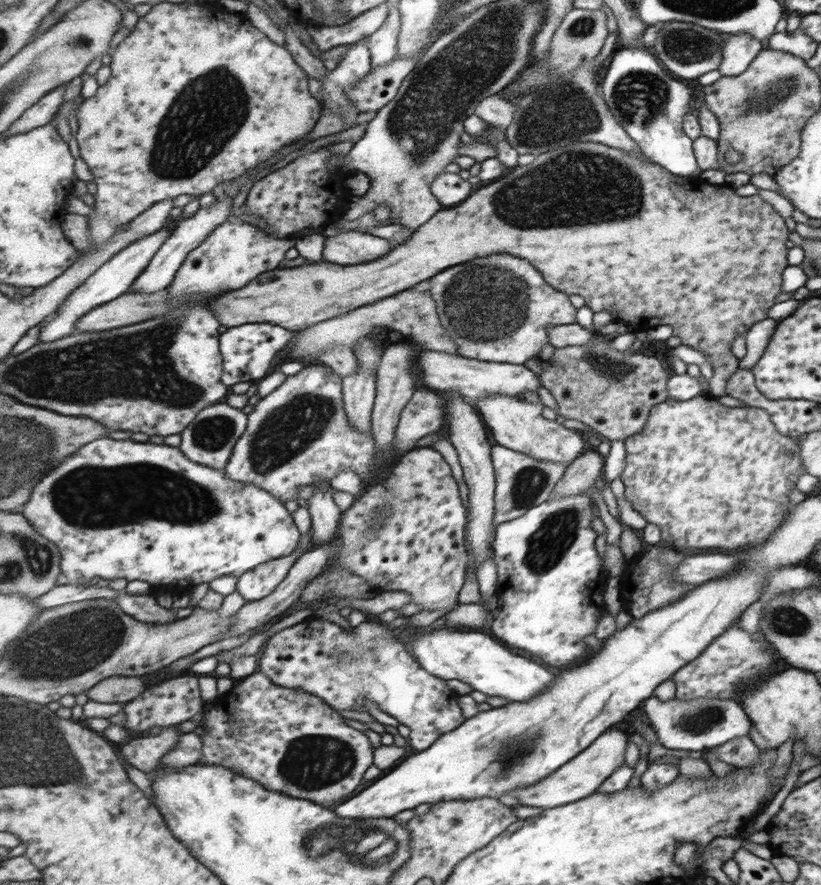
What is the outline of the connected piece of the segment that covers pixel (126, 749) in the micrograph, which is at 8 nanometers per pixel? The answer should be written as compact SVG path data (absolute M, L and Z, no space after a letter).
M173 725L164 728L158 735L134 738L118 749L125 761L148 775L160 766L161 760L177 745L183 734L177 725Z

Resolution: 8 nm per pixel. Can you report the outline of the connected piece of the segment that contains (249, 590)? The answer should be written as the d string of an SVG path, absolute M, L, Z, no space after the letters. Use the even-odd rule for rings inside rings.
M312 533L302 534L297 550L285 558L276 558L238 577L237 592L248 601L268 597L283 582L299 558L313 548Z

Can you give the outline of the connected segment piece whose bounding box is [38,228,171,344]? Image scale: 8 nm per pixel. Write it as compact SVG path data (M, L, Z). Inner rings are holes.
M163 228L152 237L143 238L143 240L135 241L128 249L121 250L113 258L105 262L100 270L97 270L85 283L79 288L76 288L70 296L65 300L65 303L55 313L55 318L45 325L42 325L39 332L39 343L49 344L62 340L75 334L76 322L84 317L89 311L96 309L102 304L111 302L125 293L130 292L132 284L137 281L137 278L149 267L153 258L159 249L165 245L165 241L170 239L171 230Z

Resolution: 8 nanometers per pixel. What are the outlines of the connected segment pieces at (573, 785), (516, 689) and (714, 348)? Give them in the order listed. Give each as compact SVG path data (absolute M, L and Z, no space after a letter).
M604 730L599 738L592 742L588 749L584 749L580 754L557 769L547 777L537 781L533 785L520 786L510 794L518 801L519 805L537 806L537 808L550 809L556 806L567 805L568 803L583 800L590 794L599 790L599 786L621 765L625 764L625 734L617 730Z
M435 629L430 633L417 631L407 638L413 656L429 674L444 680L459 680L487 697L504 698L508 703L526 702L551 685L553 674L539 664L511 654L499 642L481 632L457 632Z
M577 141L571 145L557 147L534 155L534 159L530 164L517 165L513 167L511 172L508 171L487 185L475 188L460 205L449 207L447 210L441 208L434 217L429 218L429 221L421 225L421 228L411 235L411 239L407 243L394 247L389 255L379 260L354 266L342 266L325 260L317 263L293 263L285 268L278 268L261 274L256 281L245 286L245 288L218 294L217 297L208 300L208 305L213 306L216 311L216 317L227 328L247 326L249 323L275 322L279 327L299 331L315 326L320 322L325 322L330 318L345 315L347 312L357 308L372 305L384 298L392 297L394 294L403 293L407 289L418 287L422 282L427 283L435 274L474 258L493 254L515 255L517 258L527 259L540 272L545 283L549 284L549 286L556 288L558 291L563 291L565 294L582 296L585 304L593 313L601 310L609 311L613 320L624 321L631 331L645 331L663 324L670 326L672 336L677 337L681 341L681 345L702 352L708 358L708 363L712 366L712 375L711 378L708 378L708 395L715 398L727 395L727 380L739 368L738 360L731 353L731 343L735 337L745 334L752 324L767 318L767 311L771 304L774 304L773 300L759 300L759 298L775 298L779 292L782 292L781 272L787 267L787 262L785 262L785 250L787 248L783 246L785 240L787 240L787 228L783 224L783 218L767 202L757 197L756 194L747 197L737 195L733 188L725 185L709 184L701 177L687 178L686 181L679 183L663 167L641 160L636 154L596 142Z

